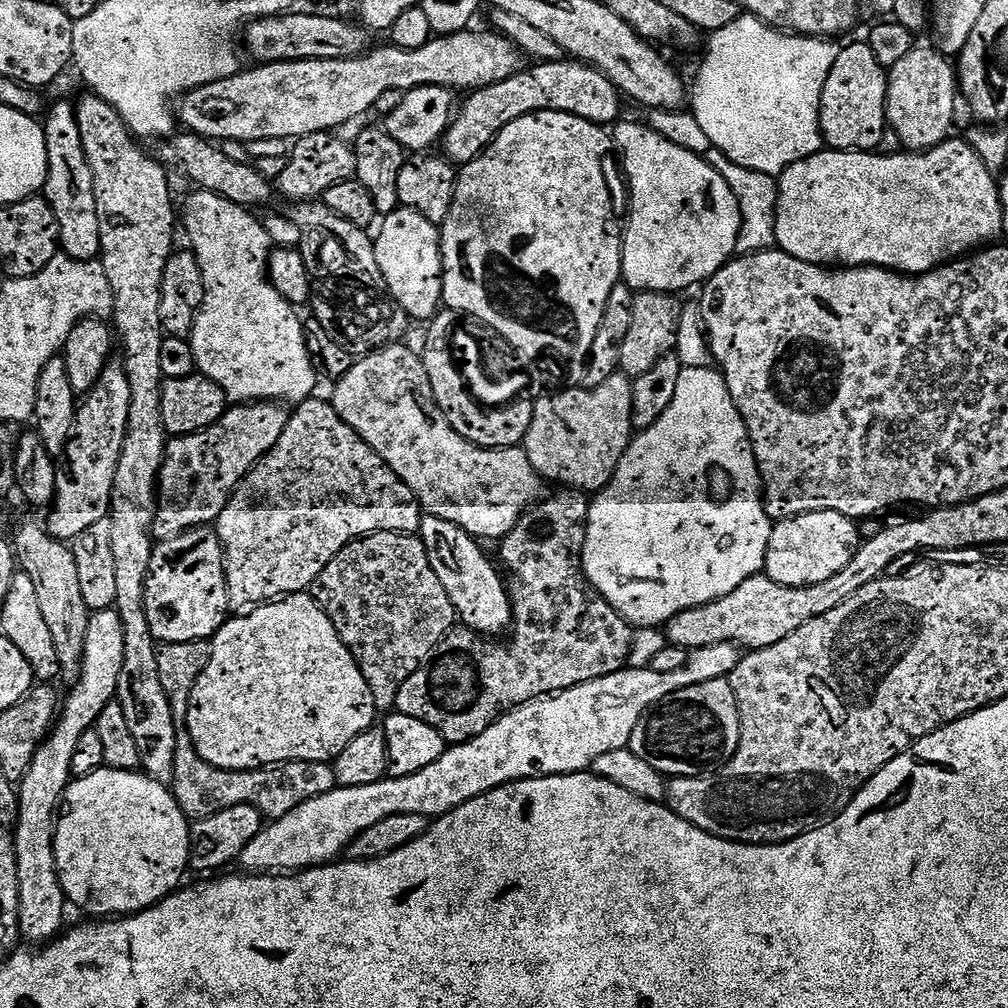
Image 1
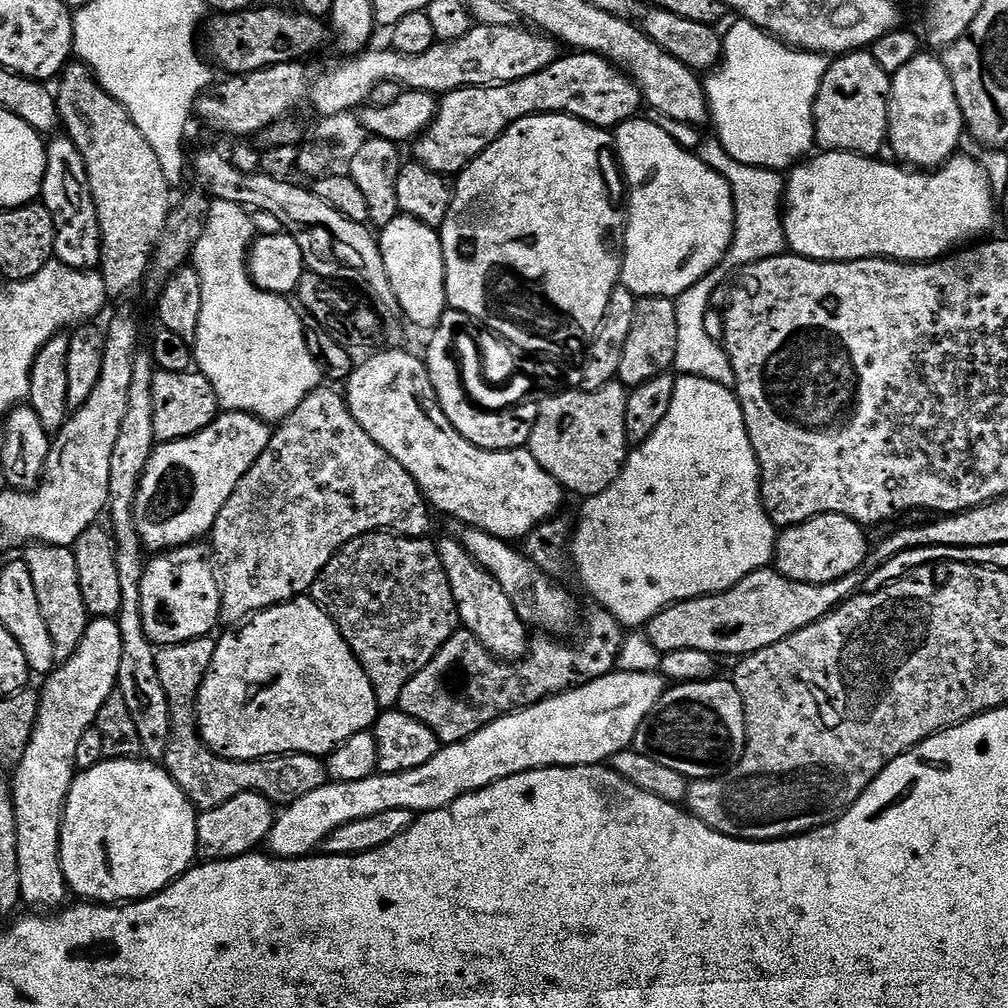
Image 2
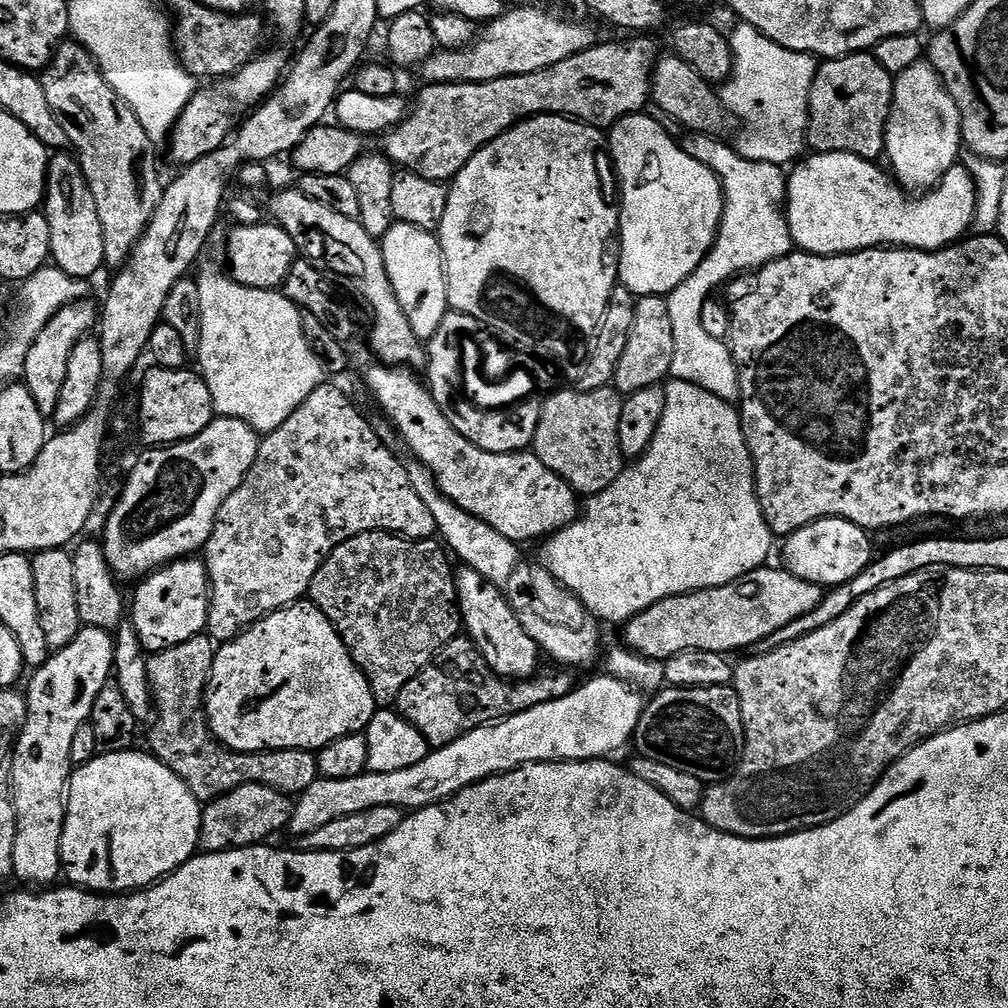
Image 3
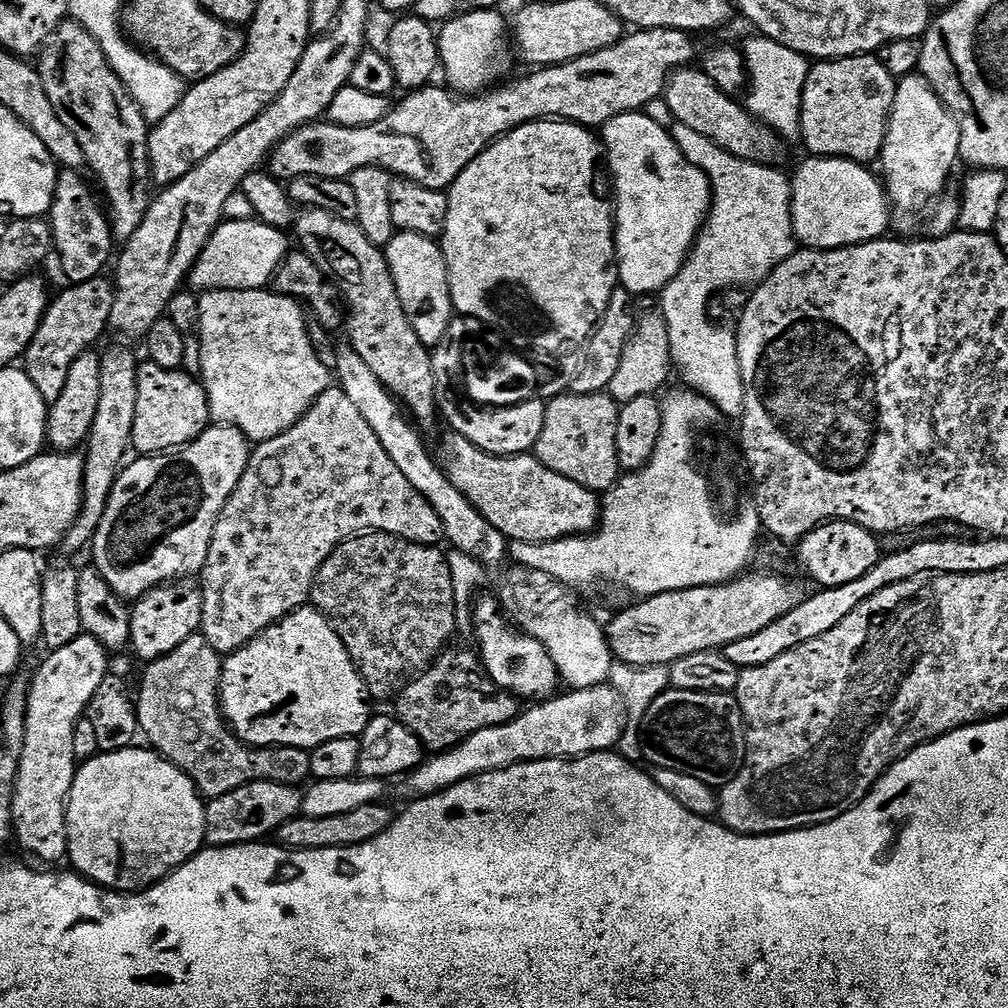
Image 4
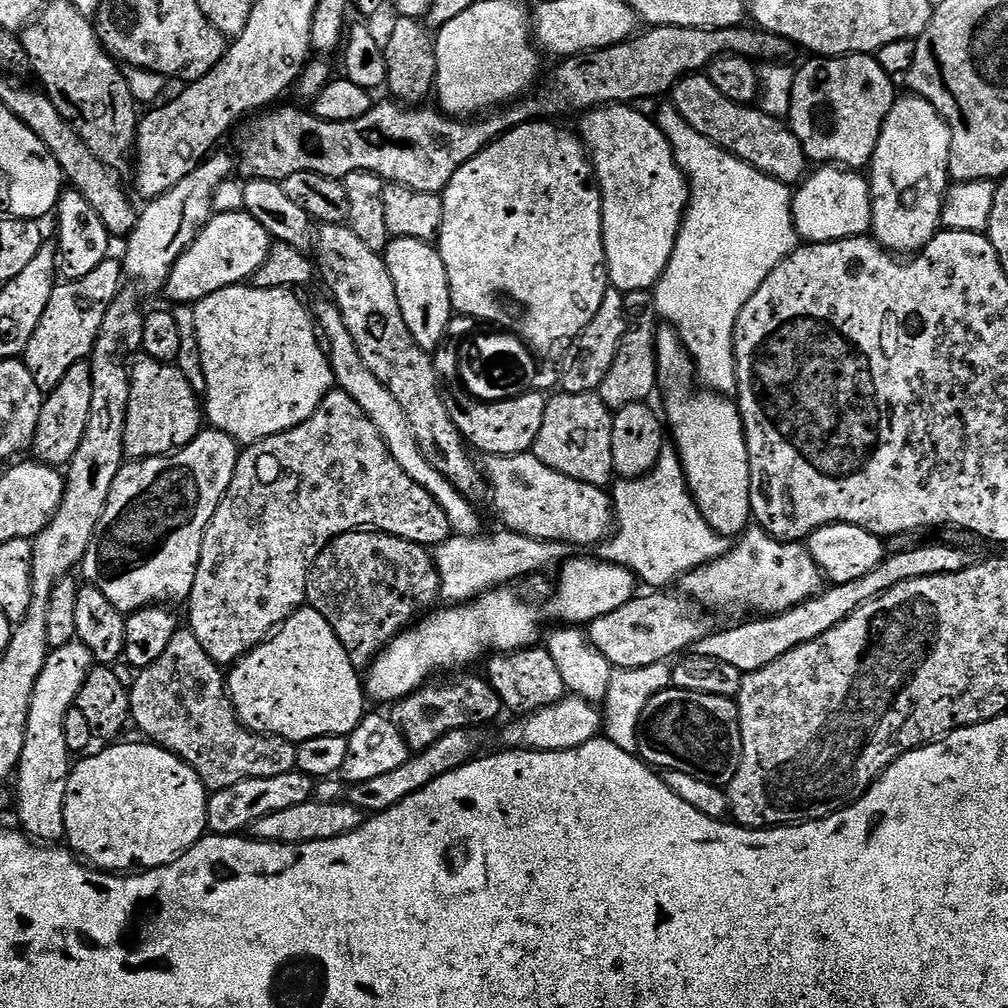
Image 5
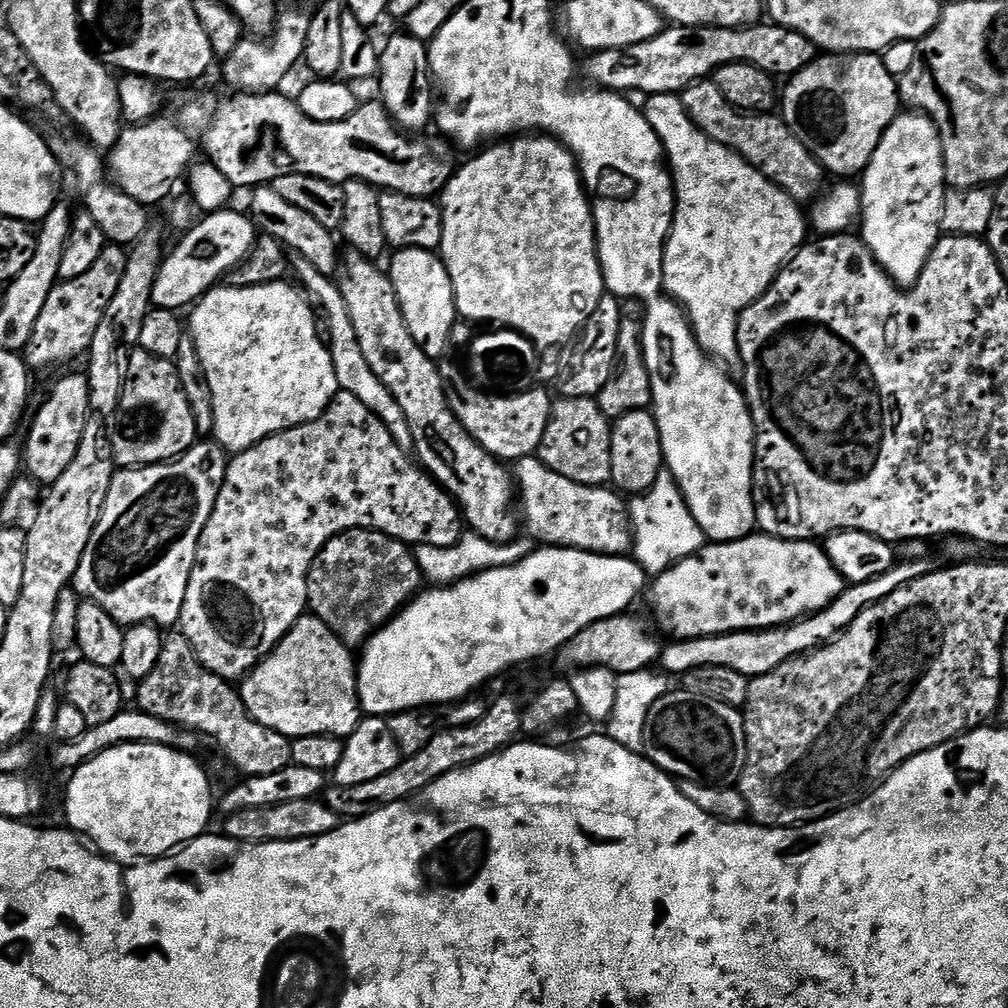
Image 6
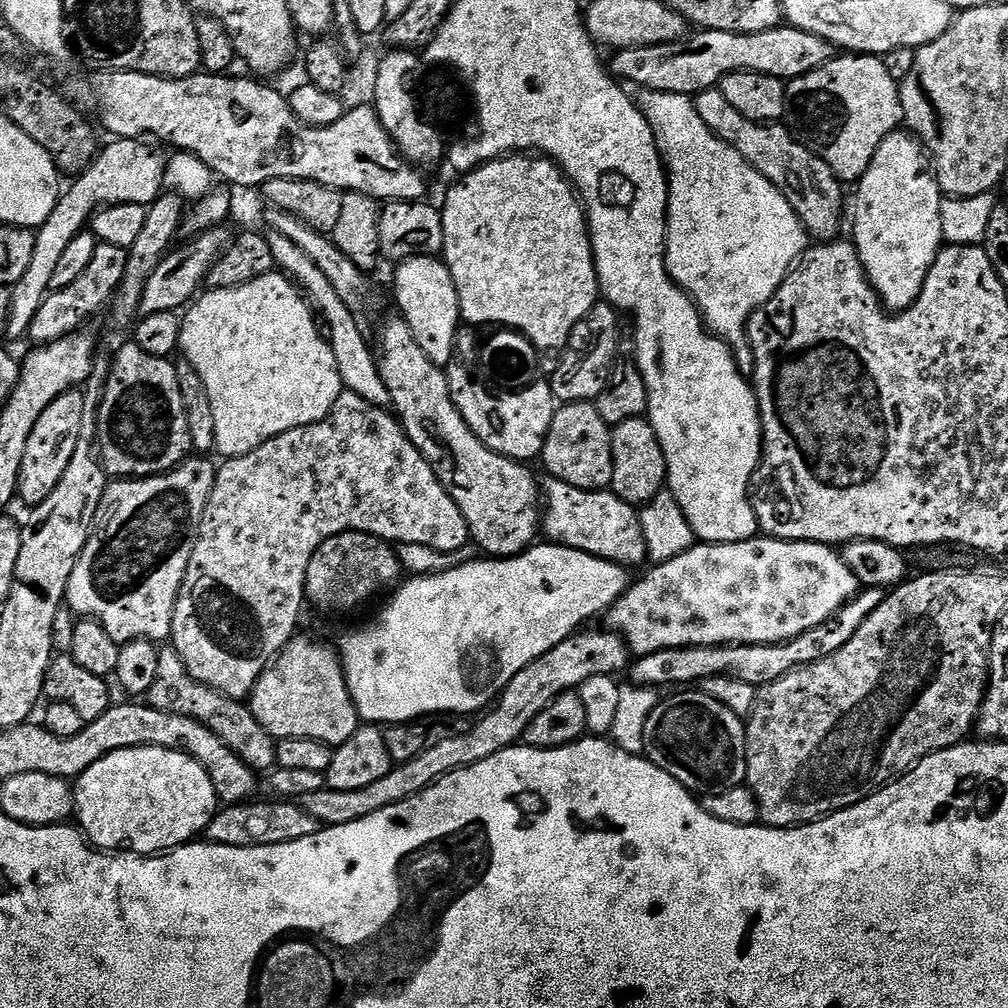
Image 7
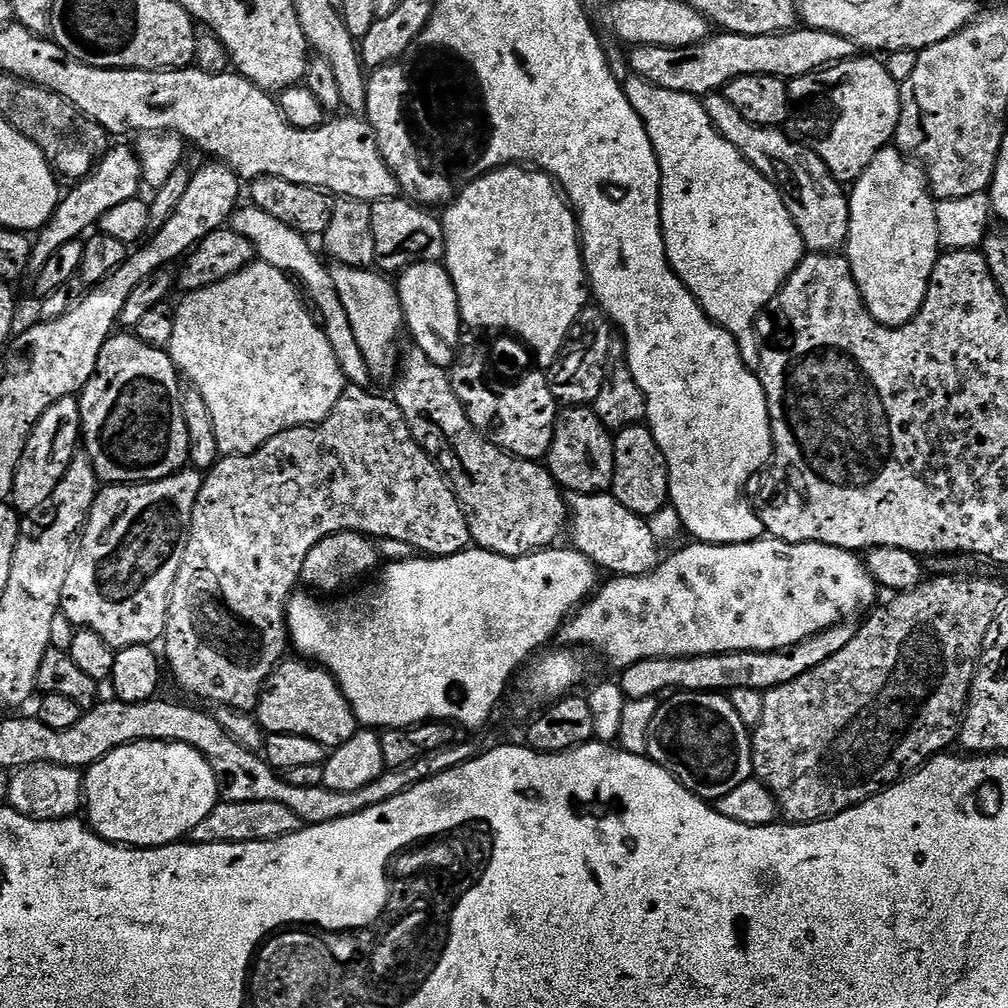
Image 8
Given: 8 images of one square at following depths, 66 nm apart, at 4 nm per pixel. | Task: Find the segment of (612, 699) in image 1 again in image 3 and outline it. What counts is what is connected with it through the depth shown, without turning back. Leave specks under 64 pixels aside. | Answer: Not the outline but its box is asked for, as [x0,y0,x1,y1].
[287,674,646,838]

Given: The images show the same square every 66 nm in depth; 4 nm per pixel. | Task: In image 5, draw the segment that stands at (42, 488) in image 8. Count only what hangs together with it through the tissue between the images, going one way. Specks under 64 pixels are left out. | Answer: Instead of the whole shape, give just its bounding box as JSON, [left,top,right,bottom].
[30,362,93,469]

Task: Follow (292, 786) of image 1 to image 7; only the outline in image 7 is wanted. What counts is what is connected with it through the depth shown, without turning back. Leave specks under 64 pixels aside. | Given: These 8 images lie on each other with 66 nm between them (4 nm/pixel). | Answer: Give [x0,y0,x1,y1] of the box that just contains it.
[146,647,278,770]

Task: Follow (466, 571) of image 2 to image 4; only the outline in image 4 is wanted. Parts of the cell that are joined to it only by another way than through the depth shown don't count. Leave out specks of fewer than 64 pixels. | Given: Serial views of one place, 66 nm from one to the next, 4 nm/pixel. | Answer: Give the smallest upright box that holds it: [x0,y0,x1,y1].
[472,596,562,702]

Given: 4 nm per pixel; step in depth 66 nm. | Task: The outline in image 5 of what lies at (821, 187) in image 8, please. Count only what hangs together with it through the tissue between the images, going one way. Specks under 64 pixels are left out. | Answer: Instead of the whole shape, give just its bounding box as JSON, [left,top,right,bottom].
[670,75,810,186]

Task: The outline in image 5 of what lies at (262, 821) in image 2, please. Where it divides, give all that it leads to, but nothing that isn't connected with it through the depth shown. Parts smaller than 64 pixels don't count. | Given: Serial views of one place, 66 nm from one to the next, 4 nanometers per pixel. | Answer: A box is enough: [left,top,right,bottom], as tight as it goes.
[208,772,314,836]

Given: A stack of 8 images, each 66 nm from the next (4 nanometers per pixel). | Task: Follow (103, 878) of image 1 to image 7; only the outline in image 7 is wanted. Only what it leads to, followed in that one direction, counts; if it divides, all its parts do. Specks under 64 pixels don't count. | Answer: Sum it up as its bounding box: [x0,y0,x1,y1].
[74,748,218,856]

